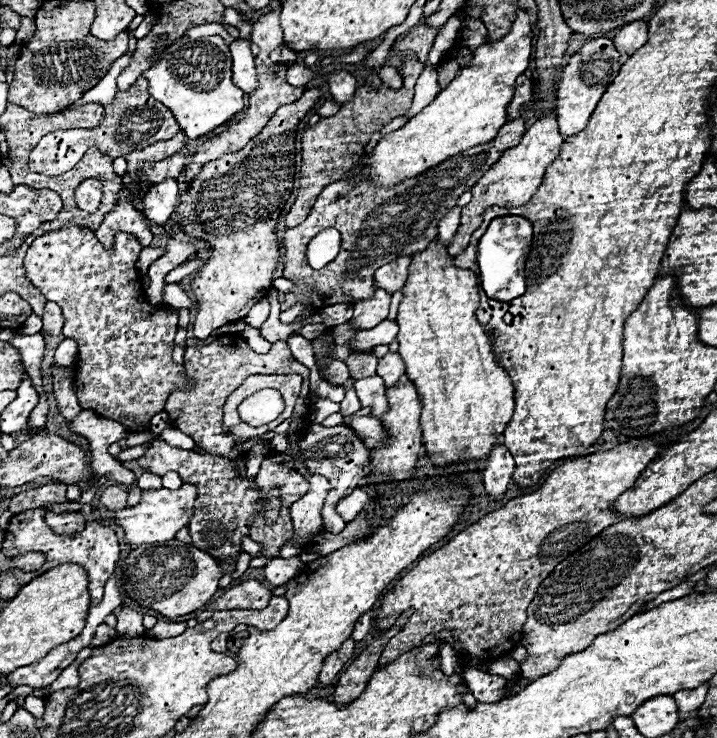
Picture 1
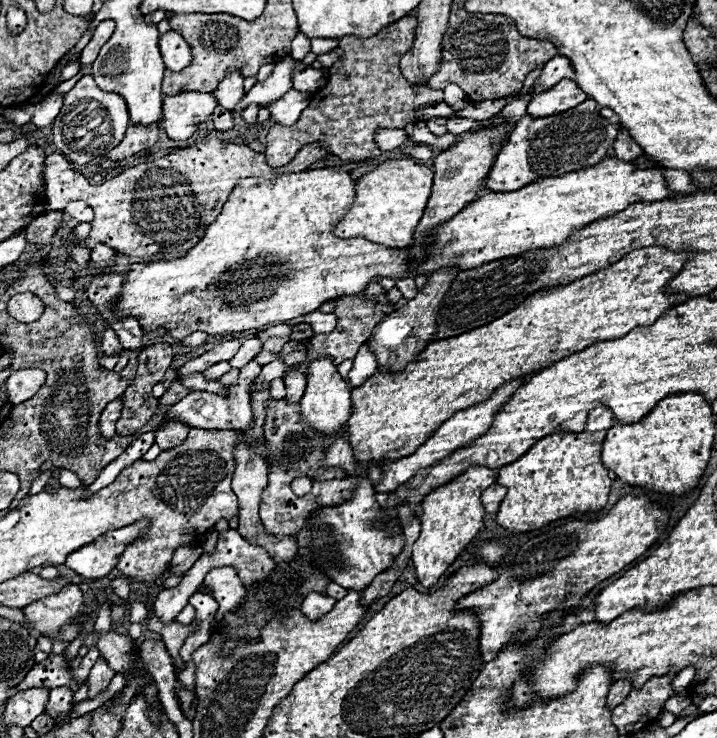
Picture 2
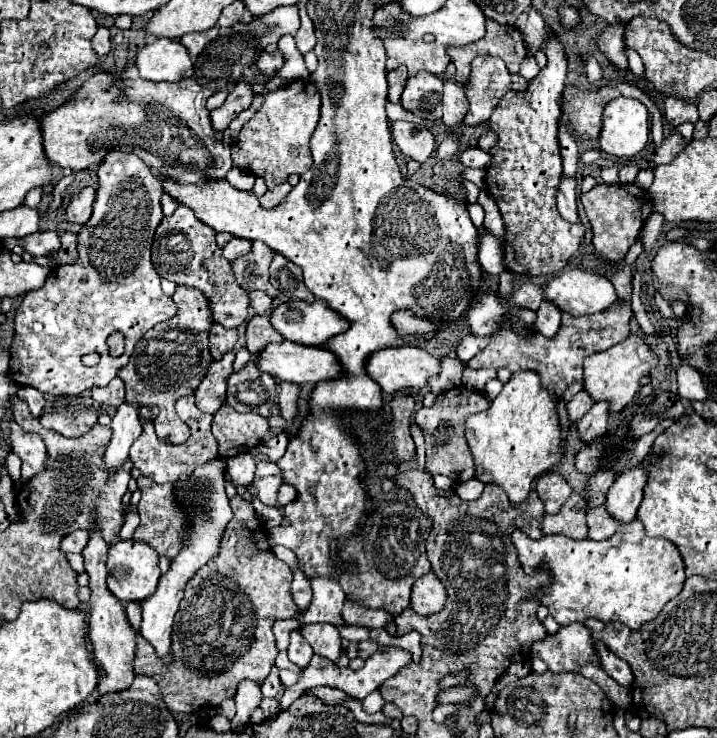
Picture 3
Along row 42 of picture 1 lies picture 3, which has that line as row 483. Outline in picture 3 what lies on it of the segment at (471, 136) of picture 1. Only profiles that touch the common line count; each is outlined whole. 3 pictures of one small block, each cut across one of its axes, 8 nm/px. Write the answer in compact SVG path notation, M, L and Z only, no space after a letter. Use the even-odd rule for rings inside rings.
M516 372L486 412L466 418L466 440L474 458L474 478L500 486L512 506L526 500L534 478L560 462L560 424L556 402L540 386L538 374Z

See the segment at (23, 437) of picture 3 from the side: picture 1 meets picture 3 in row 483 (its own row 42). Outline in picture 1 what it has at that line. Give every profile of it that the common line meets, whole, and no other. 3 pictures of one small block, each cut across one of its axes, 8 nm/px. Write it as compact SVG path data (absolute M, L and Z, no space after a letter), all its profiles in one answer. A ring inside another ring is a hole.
M22 18L22 26L20 30L16 32L16 42L18 44L26 44L32 36L36 34L36 24L32 18Z

